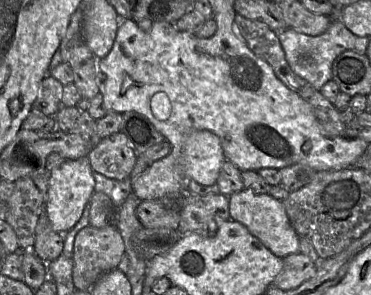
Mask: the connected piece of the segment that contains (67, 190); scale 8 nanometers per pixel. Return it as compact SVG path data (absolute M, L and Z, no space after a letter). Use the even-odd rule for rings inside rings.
M87 157L67 159L59 167L48 172L48 190L46 198L46 214L51 227L59 234L71 230L80 220L85 208L89 208L90 200L95 192L93 170Z

